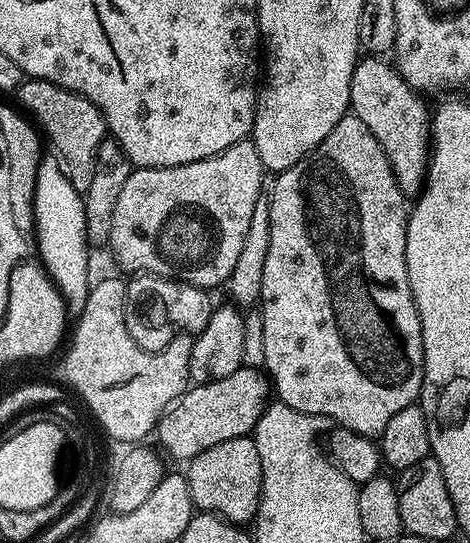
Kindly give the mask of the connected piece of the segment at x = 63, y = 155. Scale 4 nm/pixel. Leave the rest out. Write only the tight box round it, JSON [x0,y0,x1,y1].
[17,79,109,194]

